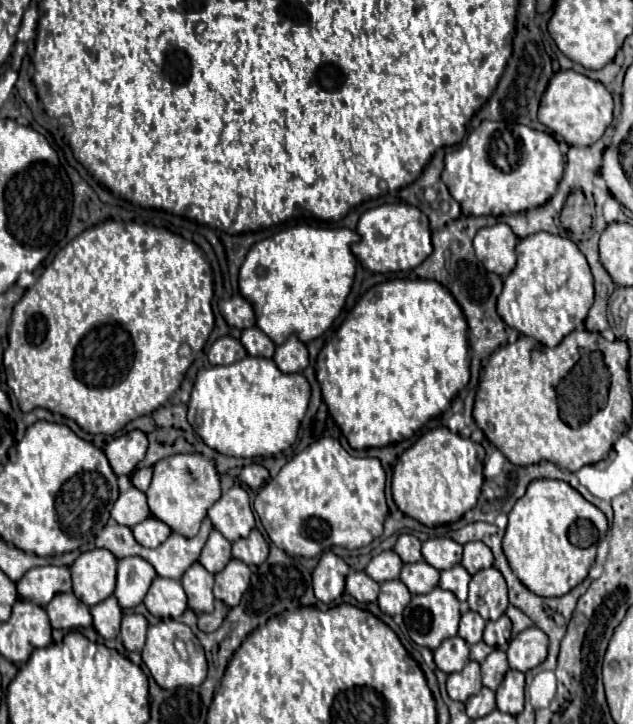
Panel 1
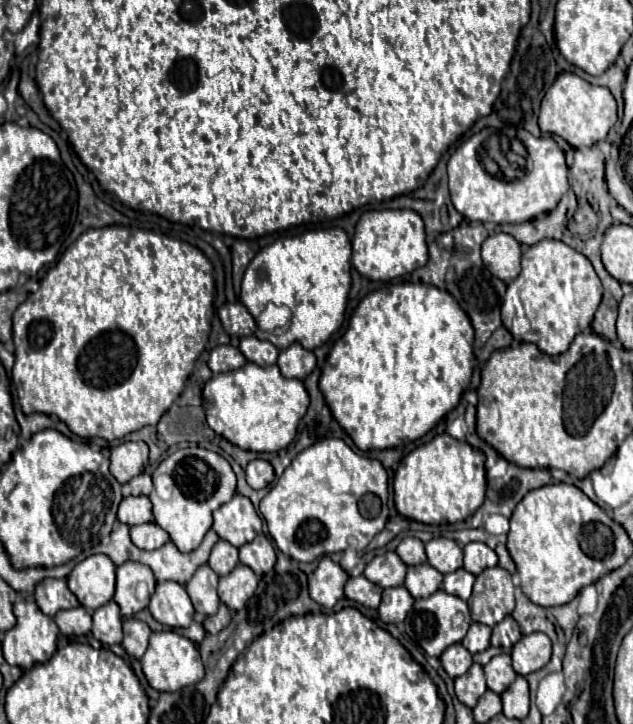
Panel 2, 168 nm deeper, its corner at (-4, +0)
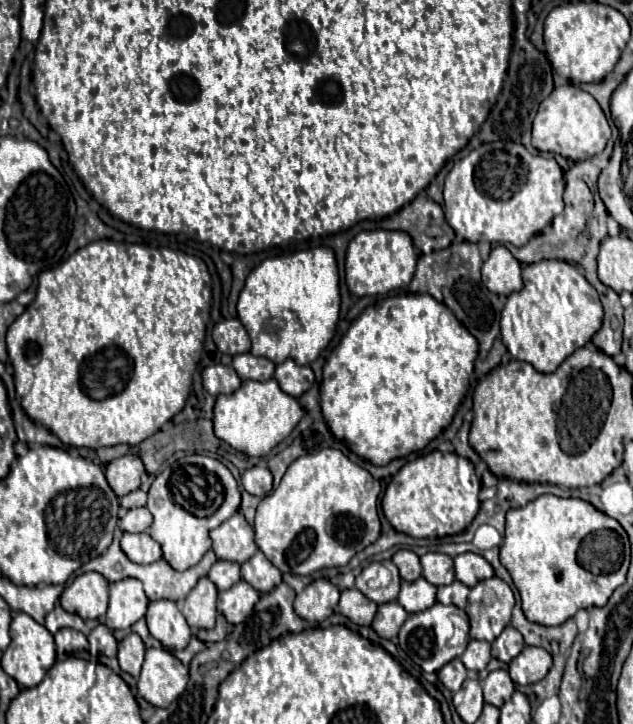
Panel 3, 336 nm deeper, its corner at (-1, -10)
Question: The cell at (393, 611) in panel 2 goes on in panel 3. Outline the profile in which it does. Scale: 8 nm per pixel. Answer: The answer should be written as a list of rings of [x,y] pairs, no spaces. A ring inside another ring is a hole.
[[[387,602],[377,608],[377,614],[371,626],[381,638],[391,640],[399,634],[399,626],[403,626],[407,616],[409,614],[403,610],[403,606],[399,606],[399,602]]]

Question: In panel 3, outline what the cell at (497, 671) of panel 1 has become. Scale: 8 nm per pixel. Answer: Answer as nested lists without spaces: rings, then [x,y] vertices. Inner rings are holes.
[[[493,670],[483,680],[485,702],[493,704],[497,708],[501,708],[503,702],[507,702],[507,698],[511,698],[513,690],[515,690],[515,684],[513,684],[513,680],[511,680],[507,670]]]

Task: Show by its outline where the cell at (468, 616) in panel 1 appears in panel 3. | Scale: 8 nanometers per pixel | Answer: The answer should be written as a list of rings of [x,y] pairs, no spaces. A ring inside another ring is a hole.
[[[471,640],[467,650],[461,654],[461,662],[467,666],[467,670],[483,670],[487,662],[491,660],[491,644],[483,640]]]

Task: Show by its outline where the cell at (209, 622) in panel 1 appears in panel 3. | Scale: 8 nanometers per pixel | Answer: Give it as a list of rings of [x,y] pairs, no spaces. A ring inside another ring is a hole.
[[[219,614],[215,628],[211,628],[211,630],[199,630],[197,638],[199,638],[201,642],[219,642],[219,640],[225,640],[225,636],[227,636],[227,626],[229,626],[229,624],[227,624],[225,616]]]

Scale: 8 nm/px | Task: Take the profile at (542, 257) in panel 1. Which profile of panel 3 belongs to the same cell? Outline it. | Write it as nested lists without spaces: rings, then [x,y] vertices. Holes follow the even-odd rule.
[[[541,260],[523,266],[523,288],[507,298],[507,304],[501,312],[501,336],[503,344],[515,360],[529,362],[539,372],[553,372],[567,356],[571,356],[577,348],[585,346],[591,340],[591,336],[599,330],[601,320],[603,306],[595,288],[585,280],[585,276],[569,262]]]

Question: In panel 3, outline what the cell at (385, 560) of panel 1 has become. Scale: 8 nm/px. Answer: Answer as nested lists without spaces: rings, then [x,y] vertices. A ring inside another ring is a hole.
[[[383,560],[372,562],[367,568],[363,568],[363,572],[357,576],[355,588],[361,590],[375,604],[385,604],[397,600],[399,584],[399,570],[391,560]]]

